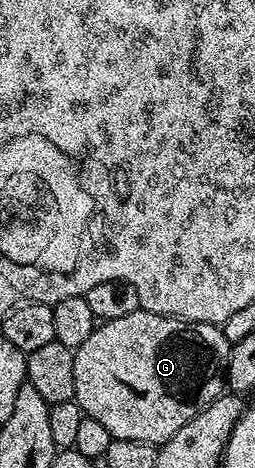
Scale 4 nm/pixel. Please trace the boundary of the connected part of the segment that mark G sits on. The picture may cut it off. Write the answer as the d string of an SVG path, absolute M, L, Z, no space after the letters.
M133 308L130 309L127 316L102 321L97 329L91 332L91 336L87 336L87 340L83 340L83 344L79 344L79 348L73 351L75 360L73 396L81 406L85 417L99 420L99 424L103 424L103 428L107 428L107 432L114 439L139 440L160 448L165 445L167 440L171 440L171 436L175 436L175 432L179 432L179 428L183 428L183 424L187 424L187 420L191 420L200 410L207 408L216 398L221 397L227 386L225 366L229 362L230 349L231 343L227 340L227 336L223 336L220 325L211 322L185 322L181 318L168 318L162 314L152 314L140 308Z

